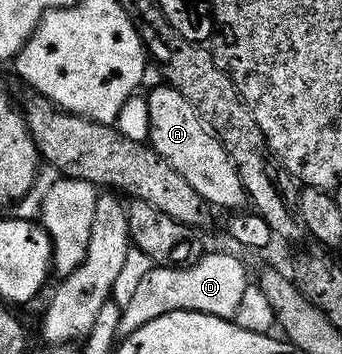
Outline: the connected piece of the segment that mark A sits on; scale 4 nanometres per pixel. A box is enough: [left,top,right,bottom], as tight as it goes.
[147,82,246,210]

